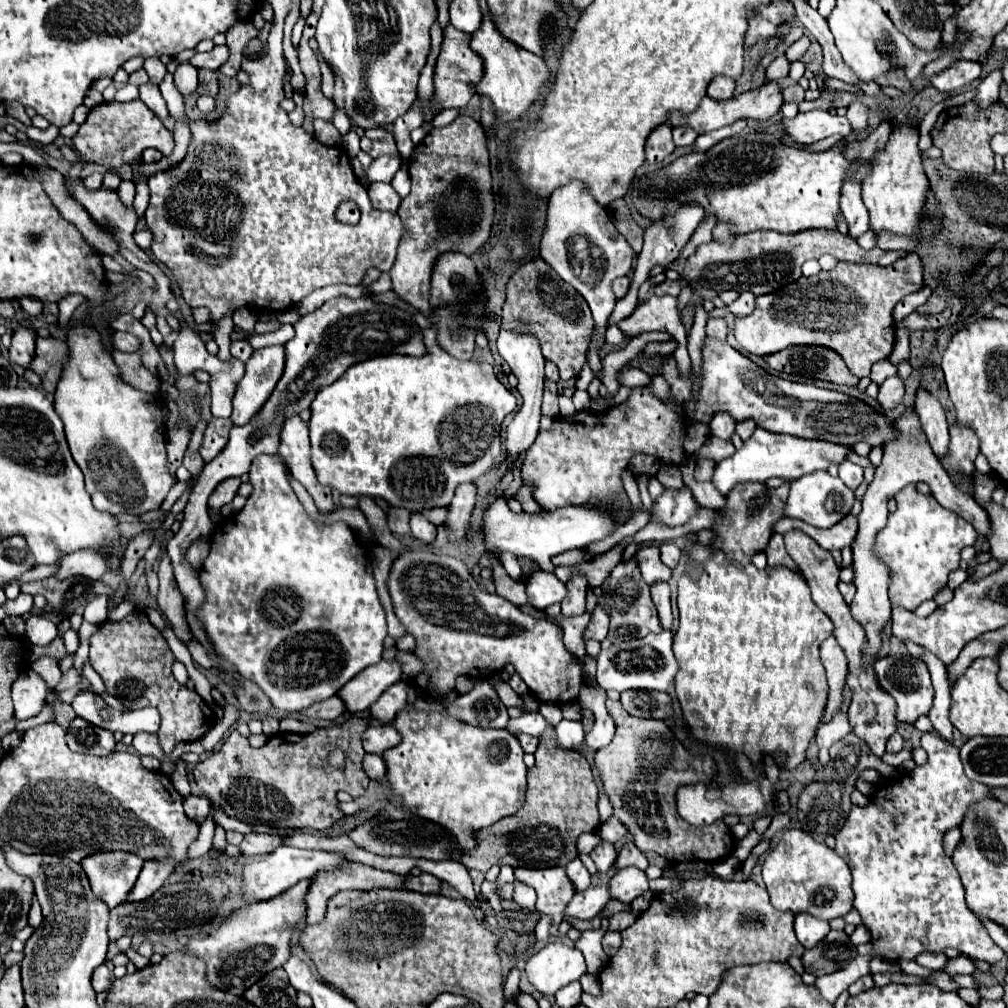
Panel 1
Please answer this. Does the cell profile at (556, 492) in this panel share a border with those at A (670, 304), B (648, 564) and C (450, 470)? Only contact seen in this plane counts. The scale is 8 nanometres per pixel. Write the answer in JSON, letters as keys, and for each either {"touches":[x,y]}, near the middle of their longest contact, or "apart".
{"A":{"touches":[678,369]},"B":"apart","C":"apart"}

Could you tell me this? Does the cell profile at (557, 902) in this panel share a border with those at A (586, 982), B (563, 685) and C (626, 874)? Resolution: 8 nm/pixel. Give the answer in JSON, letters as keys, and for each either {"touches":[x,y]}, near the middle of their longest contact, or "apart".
{"A":"apart","B":"apart","C":"apart"}

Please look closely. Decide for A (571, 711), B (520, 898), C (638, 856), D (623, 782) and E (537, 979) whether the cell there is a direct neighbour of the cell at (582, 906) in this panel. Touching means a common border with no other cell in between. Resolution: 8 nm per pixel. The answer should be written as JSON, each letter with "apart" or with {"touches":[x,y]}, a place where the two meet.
{"A":"apart","B":"apart","C":"apart","D":"apart","E":"apart"}

